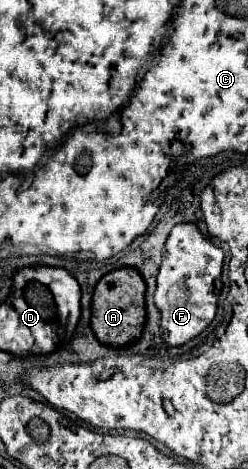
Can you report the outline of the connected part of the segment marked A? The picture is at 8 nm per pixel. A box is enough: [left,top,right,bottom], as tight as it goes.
[90,267,146,347]

